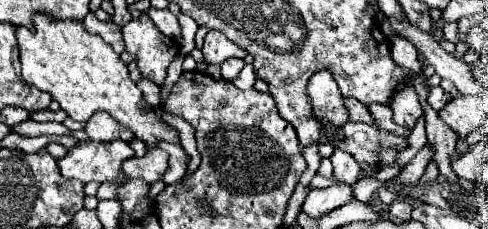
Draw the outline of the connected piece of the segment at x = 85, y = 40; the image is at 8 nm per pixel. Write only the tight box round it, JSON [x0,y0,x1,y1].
[17,16,181,150]

